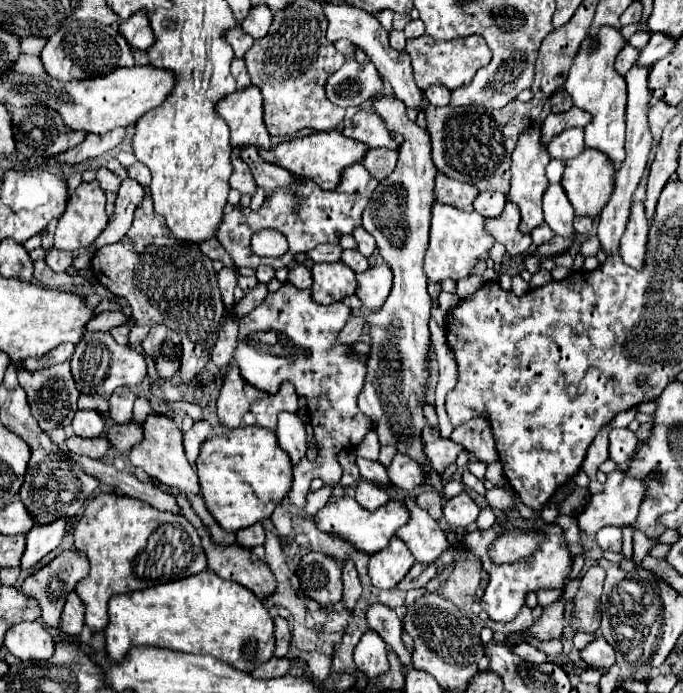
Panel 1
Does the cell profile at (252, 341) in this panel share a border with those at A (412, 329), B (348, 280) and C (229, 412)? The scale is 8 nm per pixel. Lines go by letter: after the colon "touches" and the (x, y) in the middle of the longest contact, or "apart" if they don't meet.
A: touches (360, 394)
B: touches (321, 303)
C: touches (246, 381)

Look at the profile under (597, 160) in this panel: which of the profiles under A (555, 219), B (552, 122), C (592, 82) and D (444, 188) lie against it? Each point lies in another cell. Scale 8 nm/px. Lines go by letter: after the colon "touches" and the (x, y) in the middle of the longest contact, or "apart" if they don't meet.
A: touches (568, 199)
B: apart
C: touches (603, 154)
D: apart

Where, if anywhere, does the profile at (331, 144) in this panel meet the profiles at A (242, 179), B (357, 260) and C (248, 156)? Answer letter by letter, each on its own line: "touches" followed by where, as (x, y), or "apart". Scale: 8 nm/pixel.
A: apart
B: apart
C: touches (275, 164)

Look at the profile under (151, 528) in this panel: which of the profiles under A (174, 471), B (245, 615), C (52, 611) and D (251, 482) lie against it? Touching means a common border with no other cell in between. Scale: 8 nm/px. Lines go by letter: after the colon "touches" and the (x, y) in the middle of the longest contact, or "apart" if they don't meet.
A: apart
B: touches (145, 589)
C: touches (88, 568)
D: apart

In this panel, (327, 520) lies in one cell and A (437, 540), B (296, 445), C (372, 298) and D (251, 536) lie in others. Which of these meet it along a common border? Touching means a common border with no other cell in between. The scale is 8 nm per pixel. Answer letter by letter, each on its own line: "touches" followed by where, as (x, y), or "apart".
A: touches (408, 520)
B: apart
C: apart
D: apart

